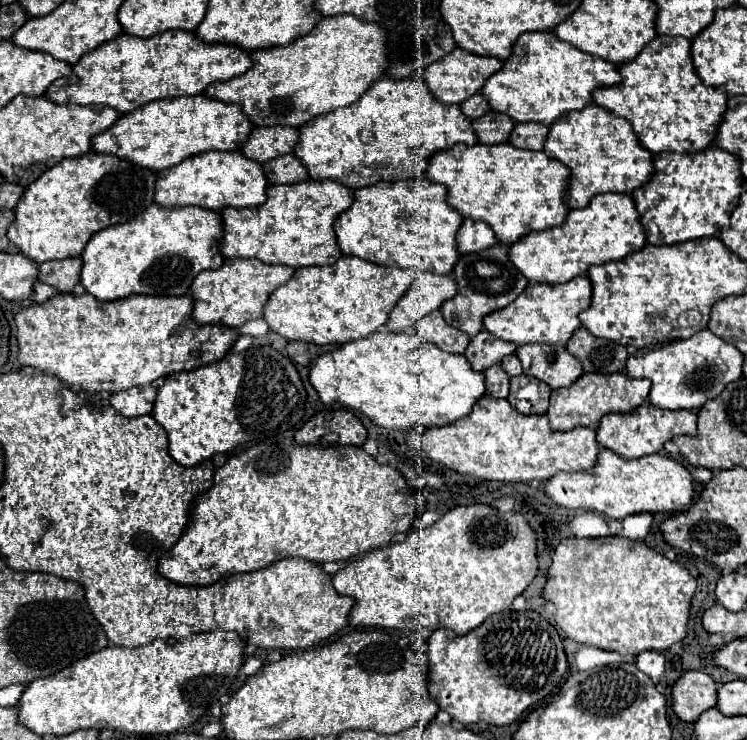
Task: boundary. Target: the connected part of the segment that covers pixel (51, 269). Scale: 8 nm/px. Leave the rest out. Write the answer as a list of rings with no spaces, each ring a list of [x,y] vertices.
[[[64,258],[64,260],[44,262],[44,264],[40,264],[38,280],[54,286],[60,294],[68,294],[78,284],[80,268],[82,268],[80,258]]]

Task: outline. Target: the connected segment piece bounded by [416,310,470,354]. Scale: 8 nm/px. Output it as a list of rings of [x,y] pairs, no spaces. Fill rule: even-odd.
[[[434,310],[428,316],[424,316],[416,326],[416,334],[426,342],[432,342],[444,352],[452,352],[452,354],[462,354],[470,342],[468,334],[444,322],[440,310]]]

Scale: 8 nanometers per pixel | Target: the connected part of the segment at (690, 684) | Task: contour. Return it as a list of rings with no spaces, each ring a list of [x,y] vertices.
[[[684,672],[672,686],[672,710],[684,722],[694,722],[702,712],[714,708],[714,704],[716,684],[704,672]]]

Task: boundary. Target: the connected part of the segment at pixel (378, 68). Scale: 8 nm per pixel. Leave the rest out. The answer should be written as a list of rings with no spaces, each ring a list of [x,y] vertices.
[[[352,14],[322,18],[308,34],[286,46],[250,52],[252,66],[238,78],[210,84],[204,94],[238,104],[254,126],[294,126],[332,112],[352,100],[384,74],[384,30]]]

